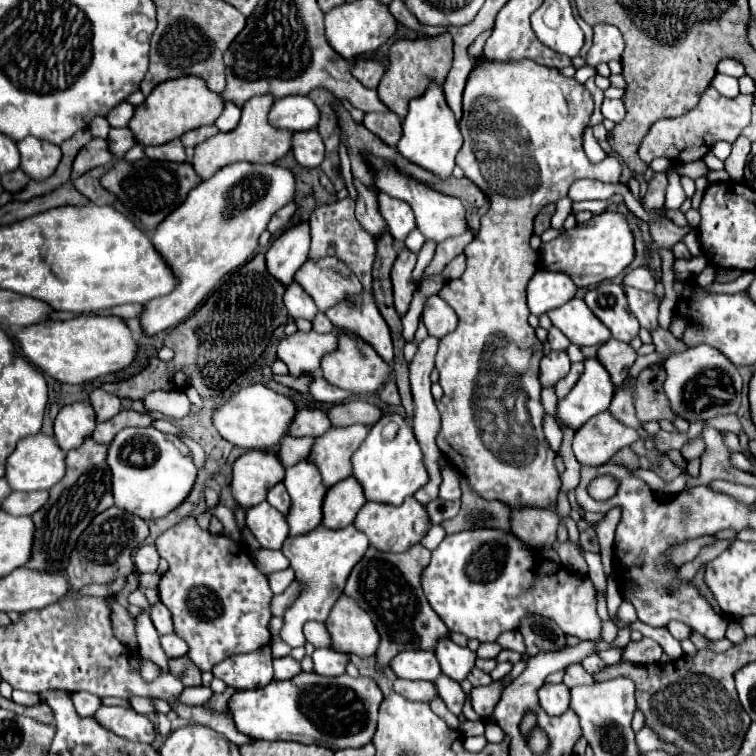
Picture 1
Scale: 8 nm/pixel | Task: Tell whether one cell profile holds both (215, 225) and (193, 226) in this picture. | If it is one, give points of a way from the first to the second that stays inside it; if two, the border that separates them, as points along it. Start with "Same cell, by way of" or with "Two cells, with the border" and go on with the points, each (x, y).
Same cell, by way of (203, 229)

